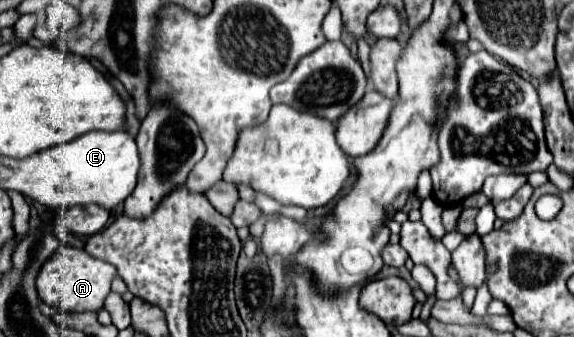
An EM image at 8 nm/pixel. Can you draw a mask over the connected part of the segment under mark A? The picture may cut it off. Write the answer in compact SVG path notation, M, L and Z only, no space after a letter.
M58 246L58 250L44 262L36 276L36 290L40 300L62 312L98 312L104 306L104 298L110 292L110 282L116 276L116 268L104 260L90 256L86 250L74 246Z

